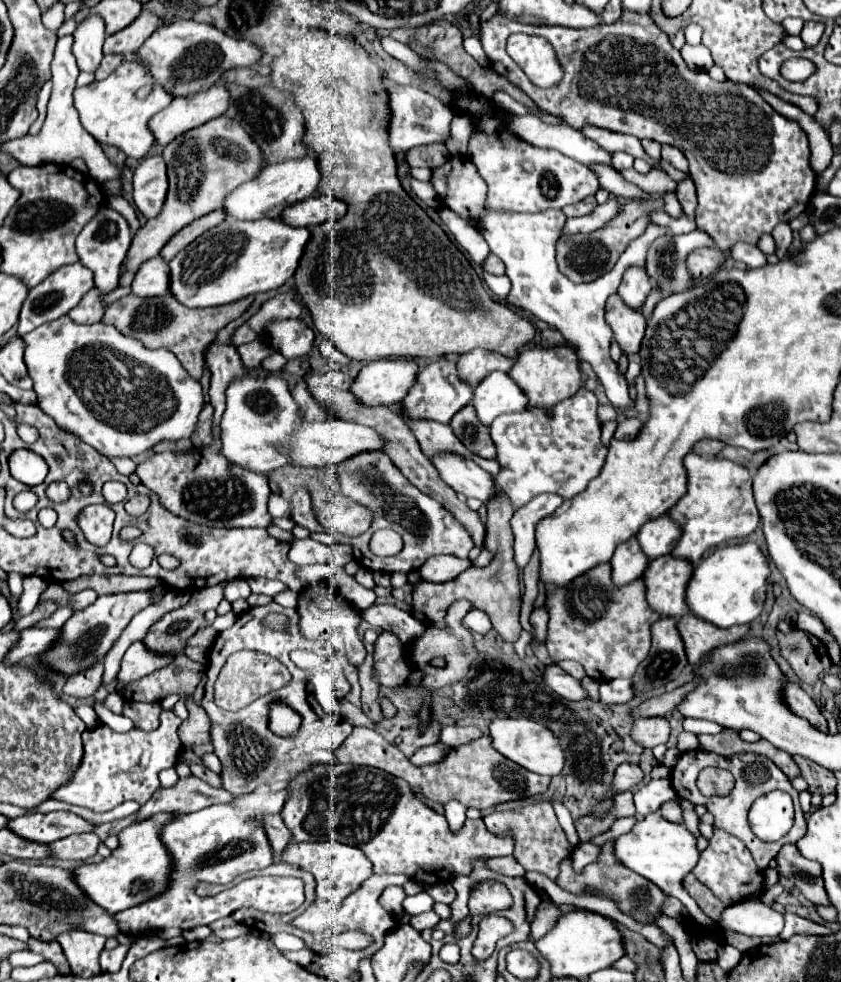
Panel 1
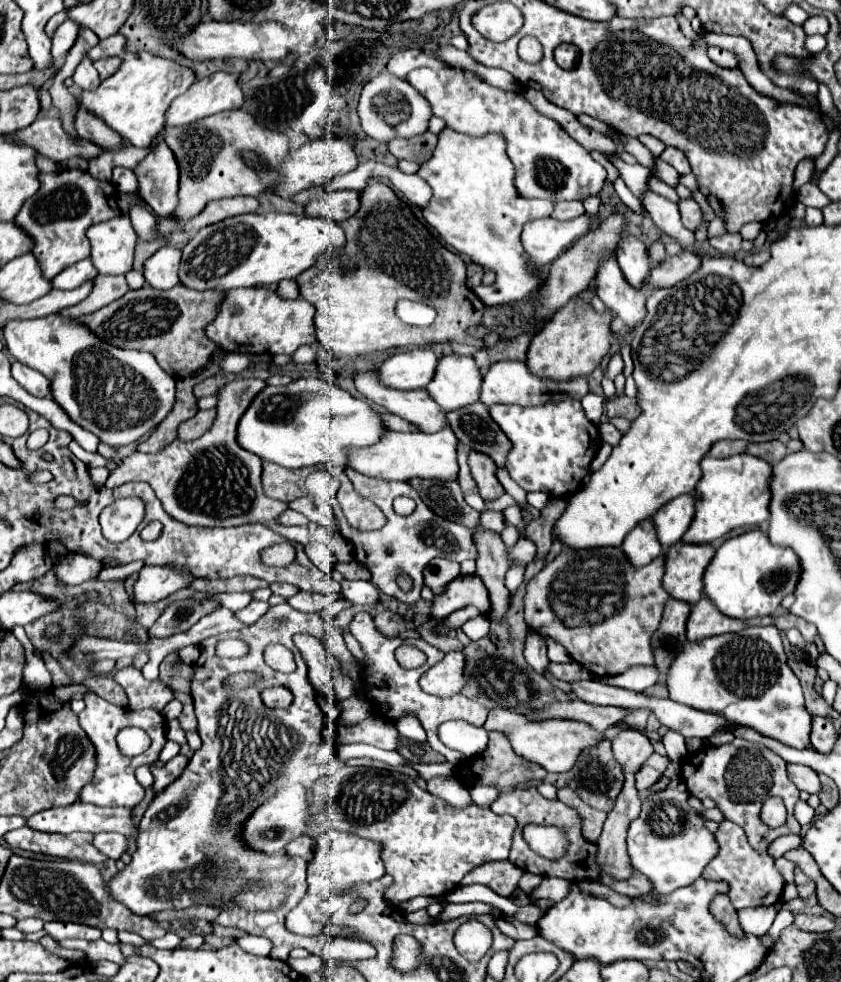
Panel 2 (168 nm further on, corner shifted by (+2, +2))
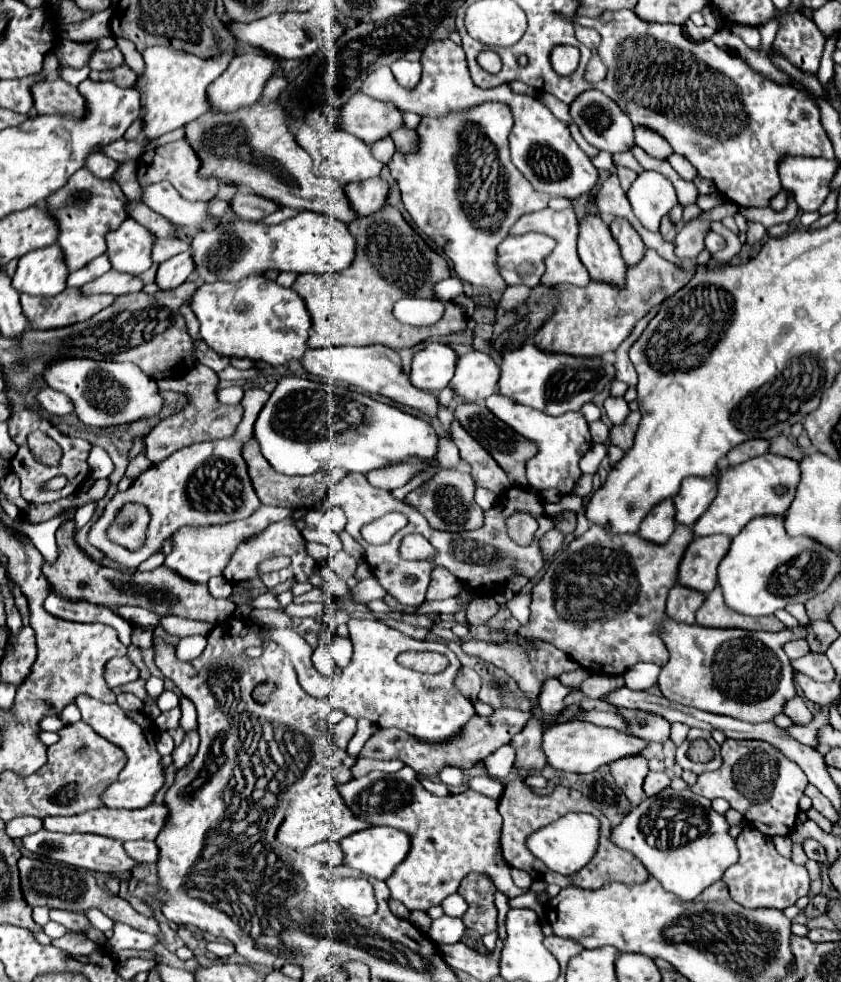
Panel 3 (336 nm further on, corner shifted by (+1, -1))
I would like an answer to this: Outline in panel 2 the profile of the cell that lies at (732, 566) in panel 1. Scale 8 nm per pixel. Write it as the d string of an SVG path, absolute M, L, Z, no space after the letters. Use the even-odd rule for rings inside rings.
M760 528L748 530L742 536L736 538L728 538L716 552L716 556L712 558L712 562L706 568L704 574L704 592L708 594L708 598L718 606L718 610L730 618L754 618L754 616L768 616L774 614L780 608L780 602L784 596L794 594L796 590L796 580L800 578L800 560L796 556L796 552L792 552L792 548L784 548L784 546L776 546L768 540L768 534Z

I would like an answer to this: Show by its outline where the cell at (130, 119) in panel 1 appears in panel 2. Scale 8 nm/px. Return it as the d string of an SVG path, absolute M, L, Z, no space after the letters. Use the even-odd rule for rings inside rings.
M126 52L126 58L120 70L106 78L98 90L82 92L78 98L84 108L100 116L112 130L116 130L122 138L130 140L138 148L150 146L150 142L164 128L166 110L172 100L186 92L196 82L196 74L192 68L182 66L174 60L160 58L152 52Z

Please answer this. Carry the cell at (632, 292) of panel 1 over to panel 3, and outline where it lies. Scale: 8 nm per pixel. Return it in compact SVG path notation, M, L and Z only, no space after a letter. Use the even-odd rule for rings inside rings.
M617 217L611 221L611 233L613 233L613 239L621 247L623 261L629 267L637 265L645 255L645 245L643 245L639 233L629 223L625 223L623 219L617 219Z

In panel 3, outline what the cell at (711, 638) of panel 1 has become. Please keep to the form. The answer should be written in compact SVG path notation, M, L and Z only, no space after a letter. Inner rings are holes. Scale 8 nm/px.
M715 587L703 601L697 611L697 623L701 627L715 627L715 629L763 629L763 631L781 631L785 625L775 617L745 617L725 607L721 589Z

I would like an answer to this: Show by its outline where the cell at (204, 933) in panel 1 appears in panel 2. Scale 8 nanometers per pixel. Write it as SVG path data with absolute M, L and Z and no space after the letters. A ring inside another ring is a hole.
M166 932L166 936L156 938L156 940L150 942L150 946L162 948L162 950L172 950L172 948L176 948L178 944L180 944L180 936L176 936L174 932Z

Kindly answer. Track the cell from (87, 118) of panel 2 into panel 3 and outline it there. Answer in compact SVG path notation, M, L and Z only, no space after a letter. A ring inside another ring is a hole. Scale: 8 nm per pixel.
M61 77L33 85L33 103L41 115L85 117L85 99L77 87L65 83Z

